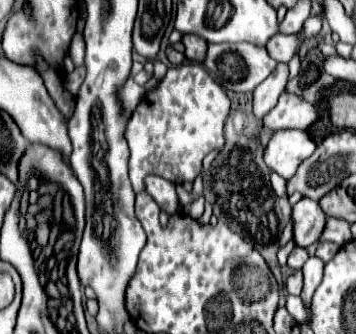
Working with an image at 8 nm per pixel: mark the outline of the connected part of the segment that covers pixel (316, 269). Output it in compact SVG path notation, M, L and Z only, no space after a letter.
M311 256L311 258L305 262L305 266L301 268L301 272L303 272L303 276L305 276L305 286L303 286L301 298L303 298L305 302L311 300L311 294L313 294L315 288L319 286L319 282L321 282L321 278L323 278L323 266L325 266L325 262L323 262L321 258Z

